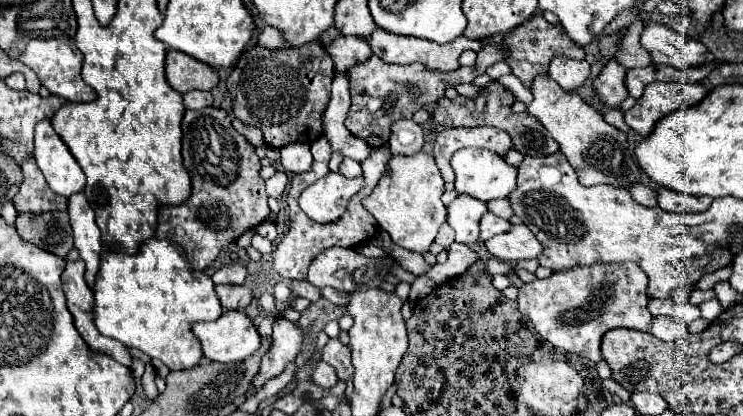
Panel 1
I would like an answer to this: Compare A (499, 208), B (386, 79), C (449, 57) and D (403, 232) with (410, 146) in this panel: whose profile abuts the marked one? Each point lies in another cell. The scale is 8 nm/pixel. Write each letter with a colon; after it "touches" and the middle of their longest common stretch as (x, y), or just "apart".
A: apart
B: touches (391, 127)
C: apart
D: touches (407, 155)

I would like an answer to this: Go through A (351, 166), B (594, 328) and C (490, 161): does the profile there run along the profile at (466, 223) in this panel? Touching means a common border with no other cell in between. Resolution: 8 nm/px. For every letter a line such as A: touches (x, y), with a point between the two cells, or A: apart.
A: apart
B: apart
C: touches (473, 196)

